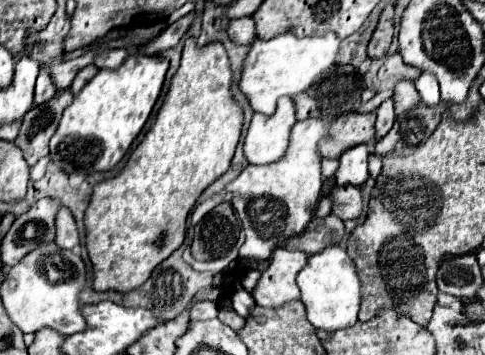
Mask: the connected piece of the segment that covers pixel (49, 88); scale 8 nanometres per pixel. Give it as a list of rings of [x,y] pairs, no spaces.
[[[41,67],[41,73],[37,77],[37,87],[35,87],[35,105],[47,101],[55,93],[55,85],[51,79],[49,67]]]

